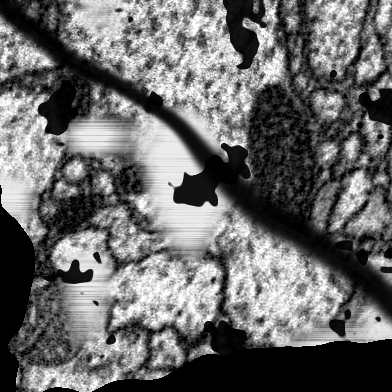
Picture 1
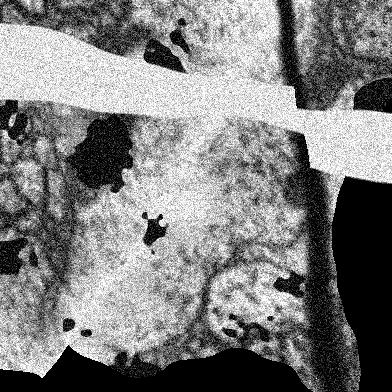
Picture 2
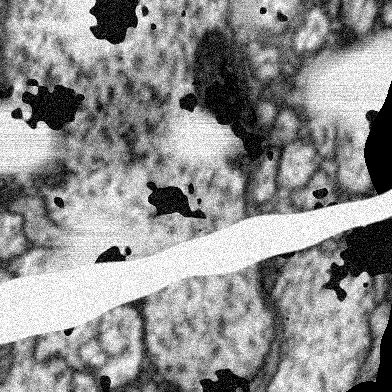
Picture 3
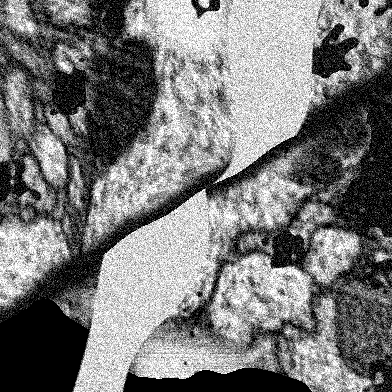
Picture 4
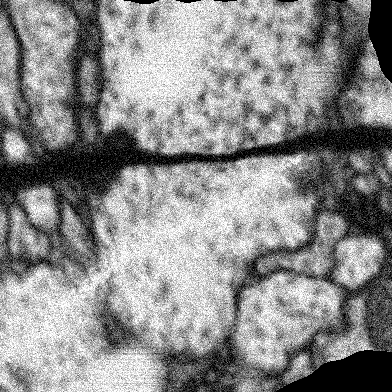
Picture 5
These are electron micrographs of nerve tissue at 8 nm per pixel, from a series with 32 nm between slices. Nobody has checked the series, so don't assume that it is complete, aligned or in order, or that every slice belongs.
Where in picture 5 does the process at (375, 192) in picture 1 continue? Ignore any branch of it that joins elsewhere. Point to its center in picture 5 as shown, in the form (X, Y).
(24, 242)

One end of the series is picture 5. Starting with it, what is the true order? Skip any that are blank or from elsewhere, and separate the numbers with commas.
5, 4, 3, 2, 1

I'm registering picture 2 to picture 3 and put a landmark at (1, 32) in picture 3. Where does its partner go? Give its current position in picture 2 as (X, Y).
(323, 29)

